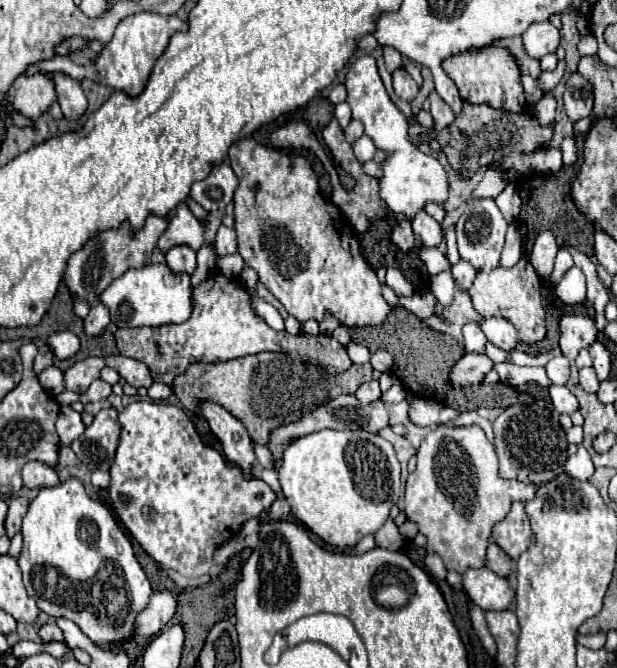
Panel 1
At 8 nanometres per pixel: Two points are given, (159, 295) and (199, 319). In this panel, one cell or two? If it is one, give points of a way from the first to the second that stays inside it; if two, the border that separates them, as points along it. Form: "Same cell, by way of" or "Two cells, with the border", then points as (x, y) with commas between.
Two cells, with the border (119, 329), (137, 328), (144, 326), (154, 327), (163, 326), (164, 324), (181, 324), (182, 322), (185, 322), (192, 313), (193, 287)

